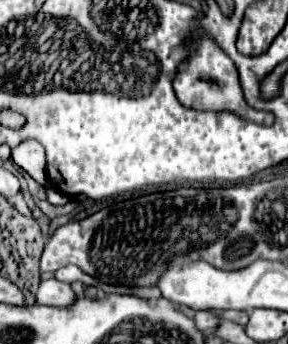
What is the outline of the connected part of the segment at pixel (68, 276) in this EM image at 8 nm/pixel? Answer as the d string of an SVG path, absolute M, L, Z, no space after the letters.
M65 266L65 268L57 270L57 272L55 272L55 278L61 280L61 282L75 282L75 280L79 280L79 282L83 282L83 284L93 286L93 278L87 276L87 274L85 274L83 270L79 270L77 266Z

